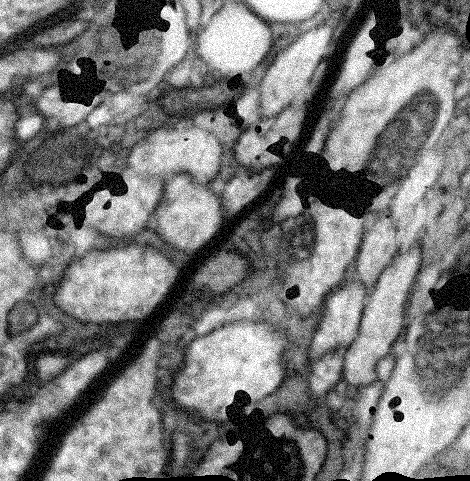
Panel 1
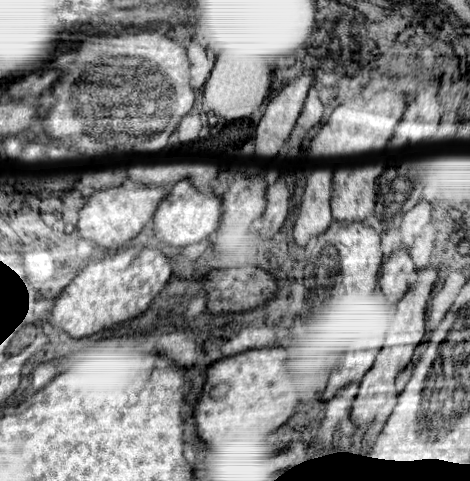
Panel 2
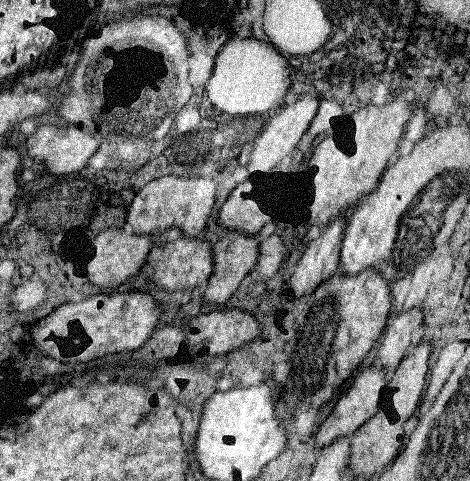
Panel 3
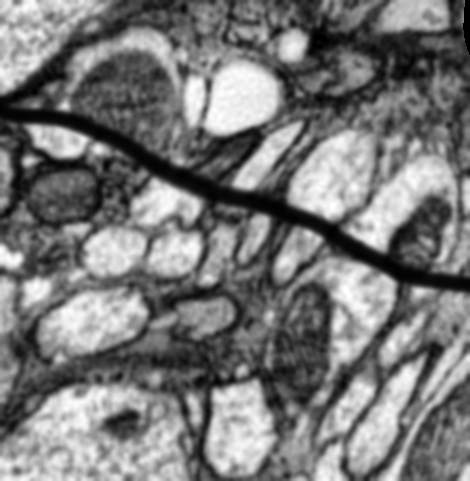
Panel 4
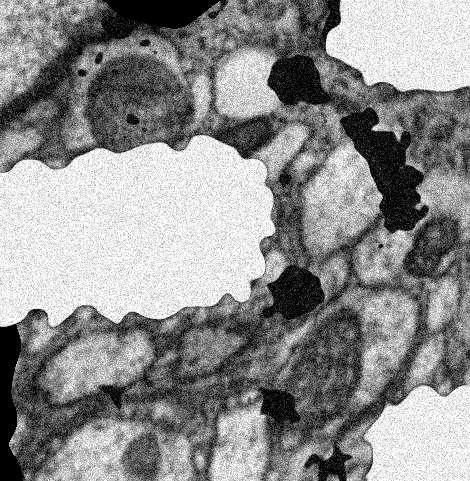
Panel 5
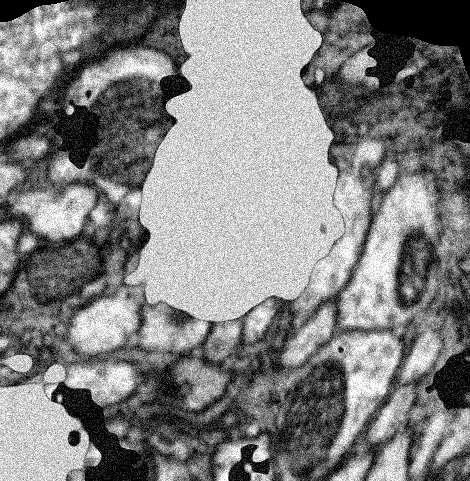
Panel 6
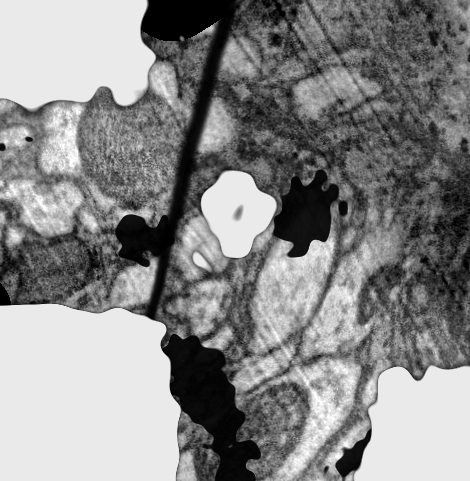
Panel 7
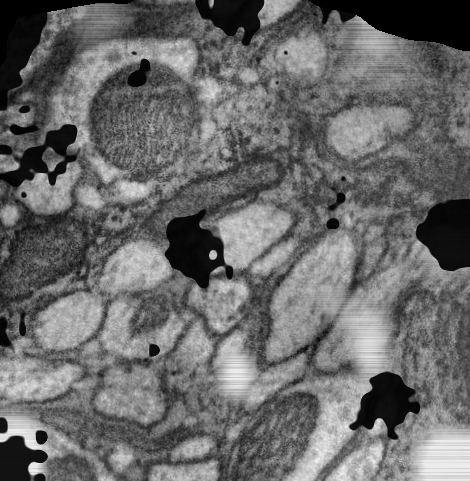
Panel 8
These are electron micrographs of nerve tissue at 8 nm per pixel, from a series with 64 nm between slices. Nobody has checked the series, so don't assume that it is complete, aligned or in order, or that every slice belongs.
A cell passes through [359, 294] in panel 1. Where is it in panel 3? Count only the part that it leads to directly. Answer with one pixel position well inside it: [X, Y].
[360, 403]

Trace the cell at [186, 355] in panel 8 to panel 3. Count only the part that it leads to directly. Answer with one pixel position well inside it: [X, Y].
[235, 255]

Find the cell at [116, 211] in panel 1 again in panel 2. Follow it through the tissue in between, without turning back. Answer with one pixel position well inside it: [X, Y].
[114, 217]

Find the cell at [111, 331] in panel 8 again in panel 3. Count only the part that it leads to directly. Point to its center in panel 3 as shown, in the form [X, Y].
[178, 264]

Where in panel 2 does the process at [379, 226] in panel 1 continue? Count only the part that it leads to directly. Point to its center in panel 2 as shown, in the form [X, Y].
[394, 285]

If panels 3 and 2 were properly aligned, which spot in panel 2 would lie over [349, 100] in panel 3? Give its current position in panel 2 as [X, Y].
[332, 99]

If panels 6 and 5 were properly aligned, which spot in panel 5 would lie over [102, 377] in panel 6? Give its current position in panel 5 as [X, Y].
[111, 355]

